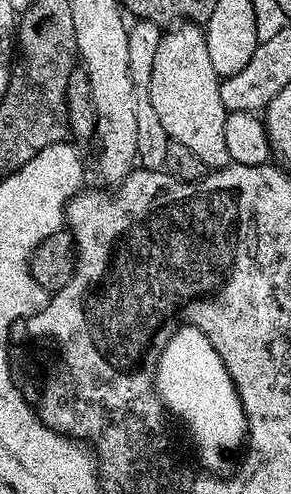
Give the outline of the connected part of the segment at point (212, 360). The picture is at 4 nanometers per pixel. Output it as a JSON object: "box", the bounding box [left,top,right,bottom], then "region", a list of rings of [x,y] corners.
{"box":[152,324,247,472],"region":[[[196,324],[182,326],[166,342],[158,358],[158,371],[152,375],[162,405],[186,425],[201,465],[210,472],[223,472],[230,466],[234,453],[247,441],[247,419],[238,395],[238,387],[230,379],[224,360]]]}

